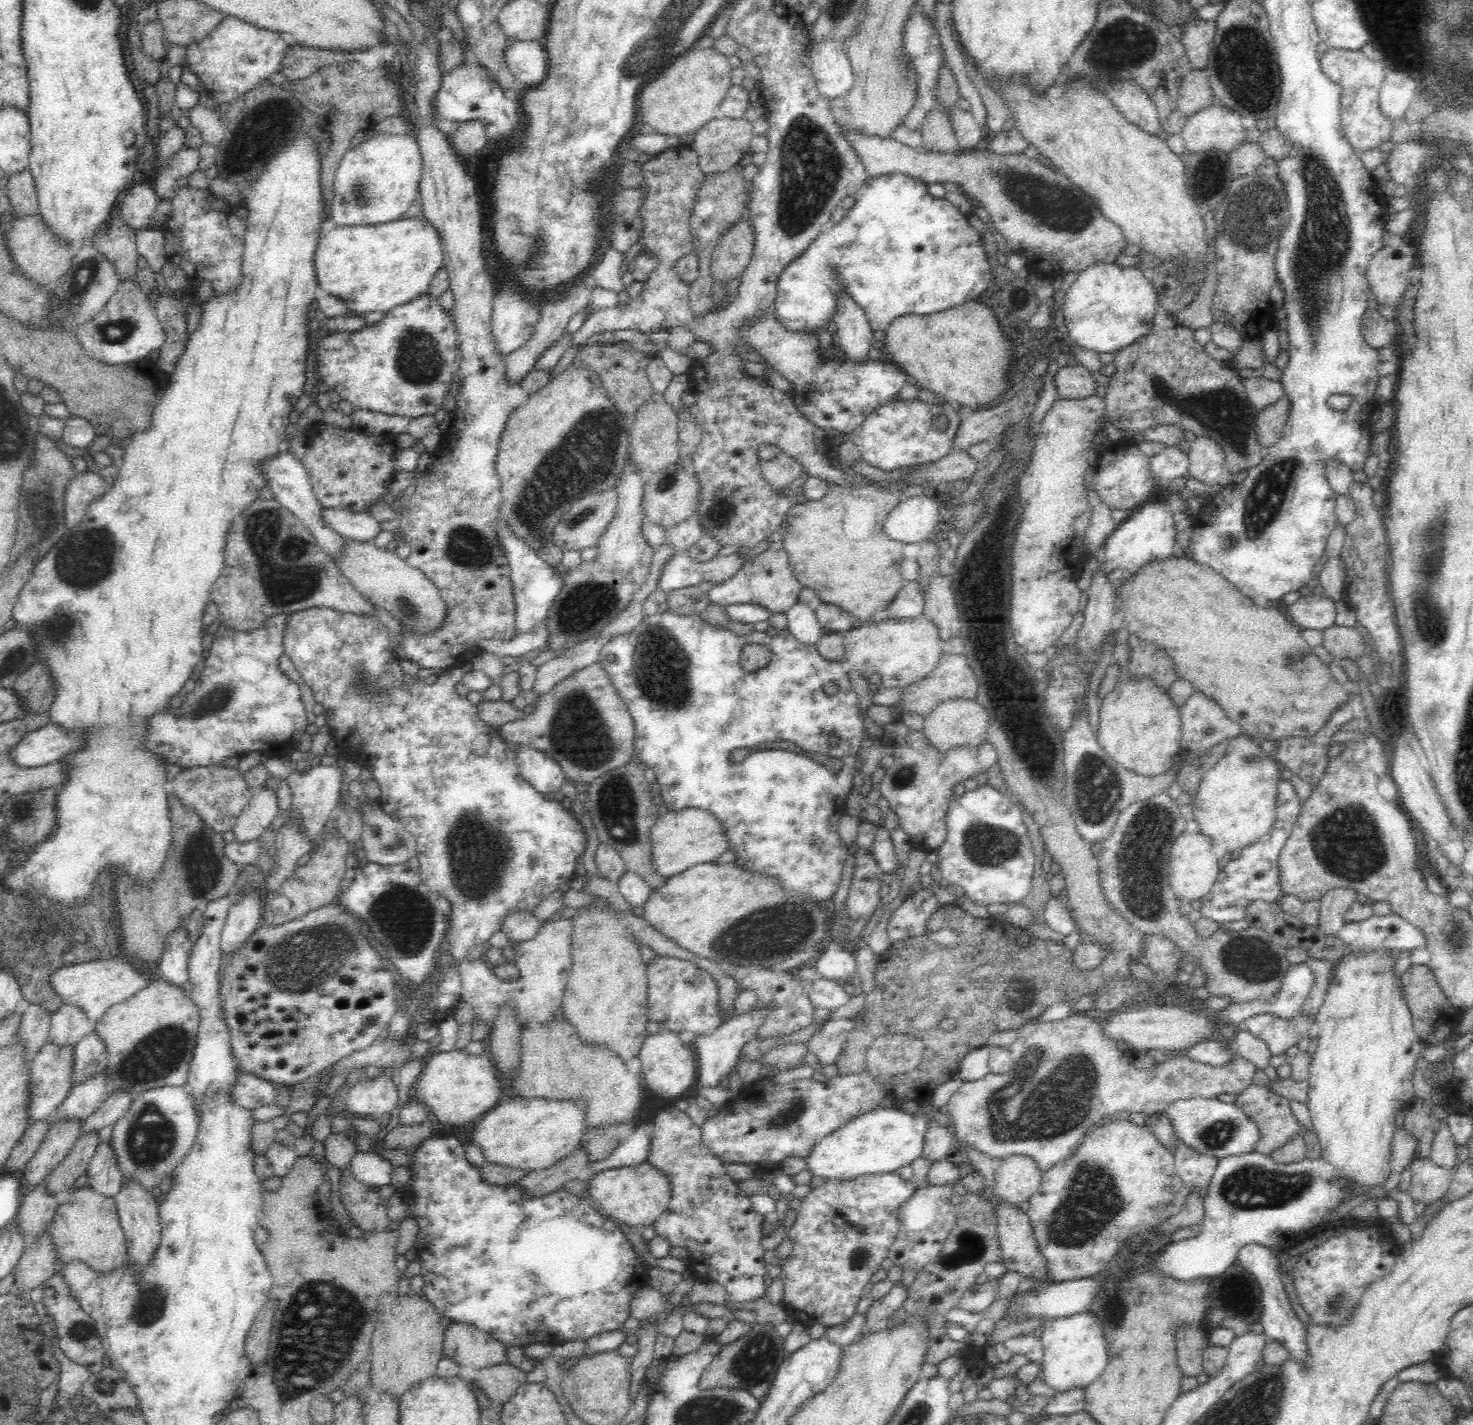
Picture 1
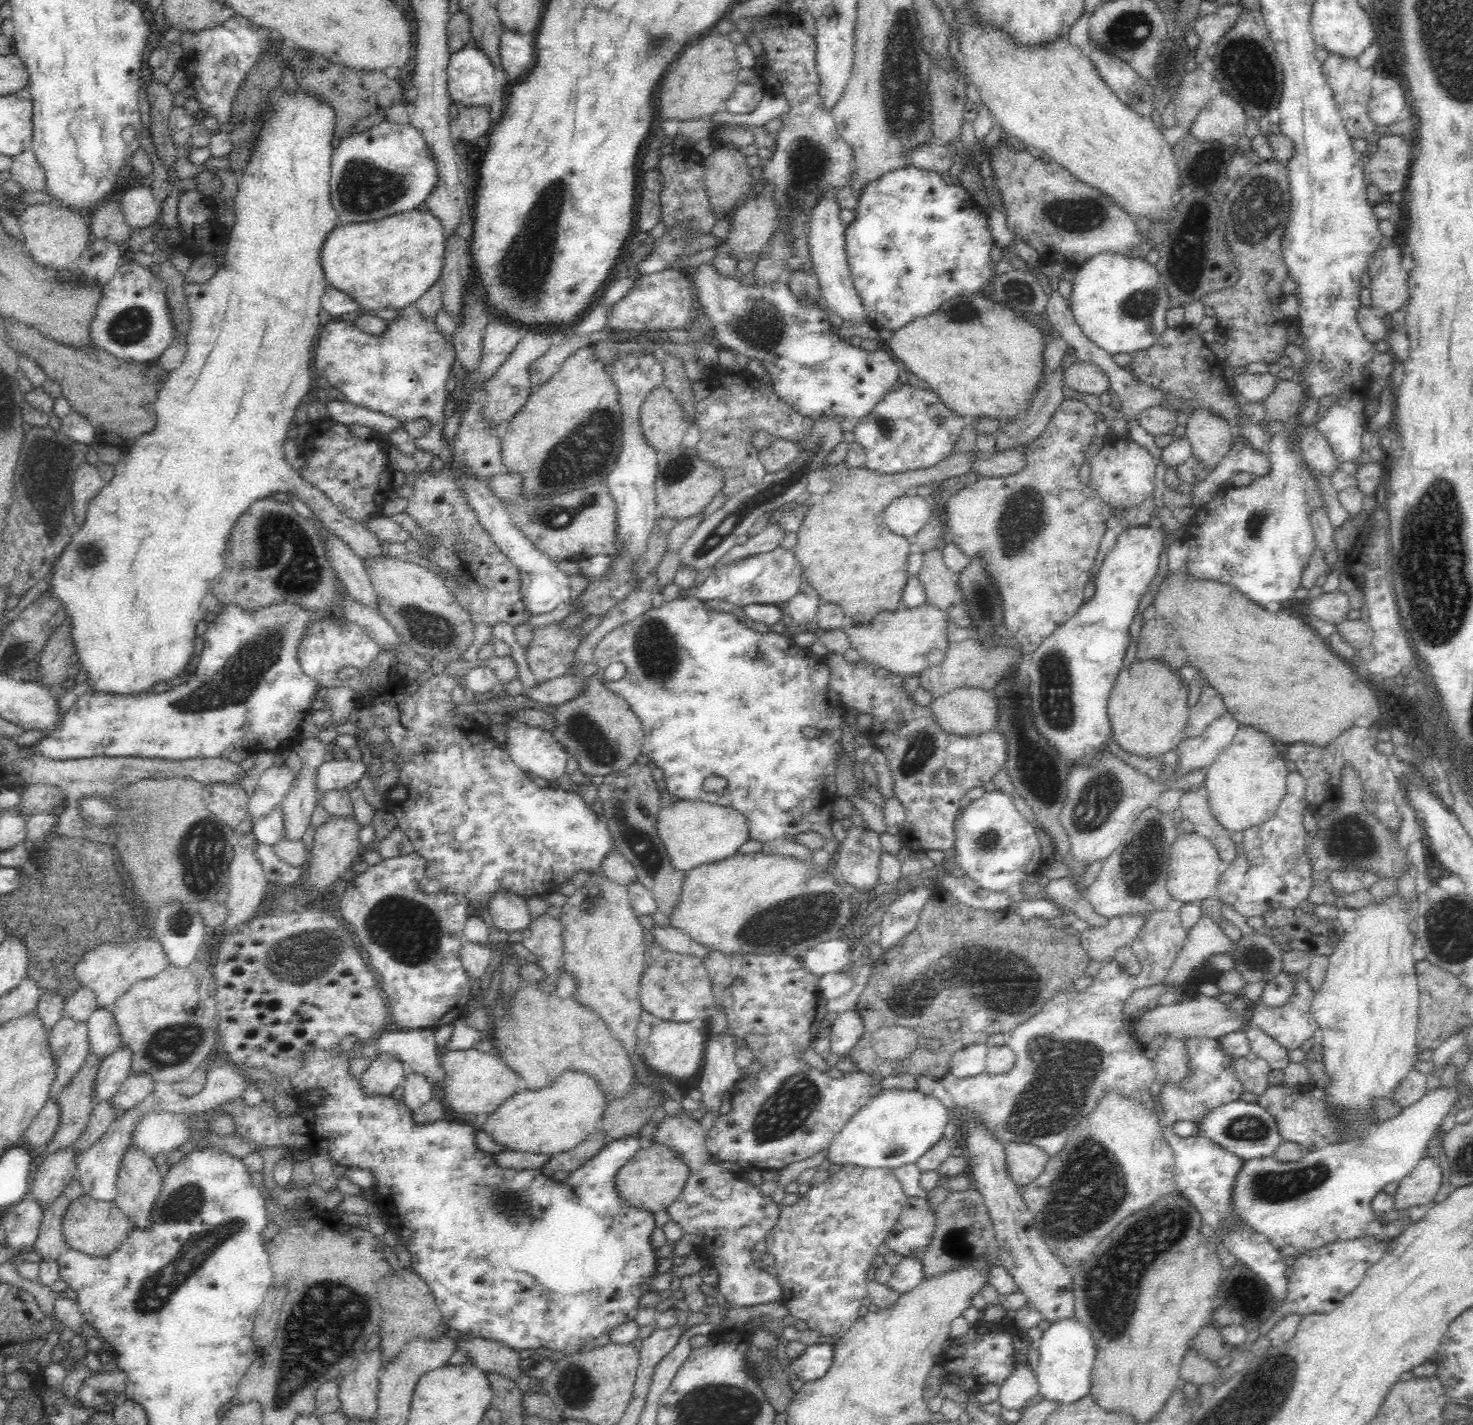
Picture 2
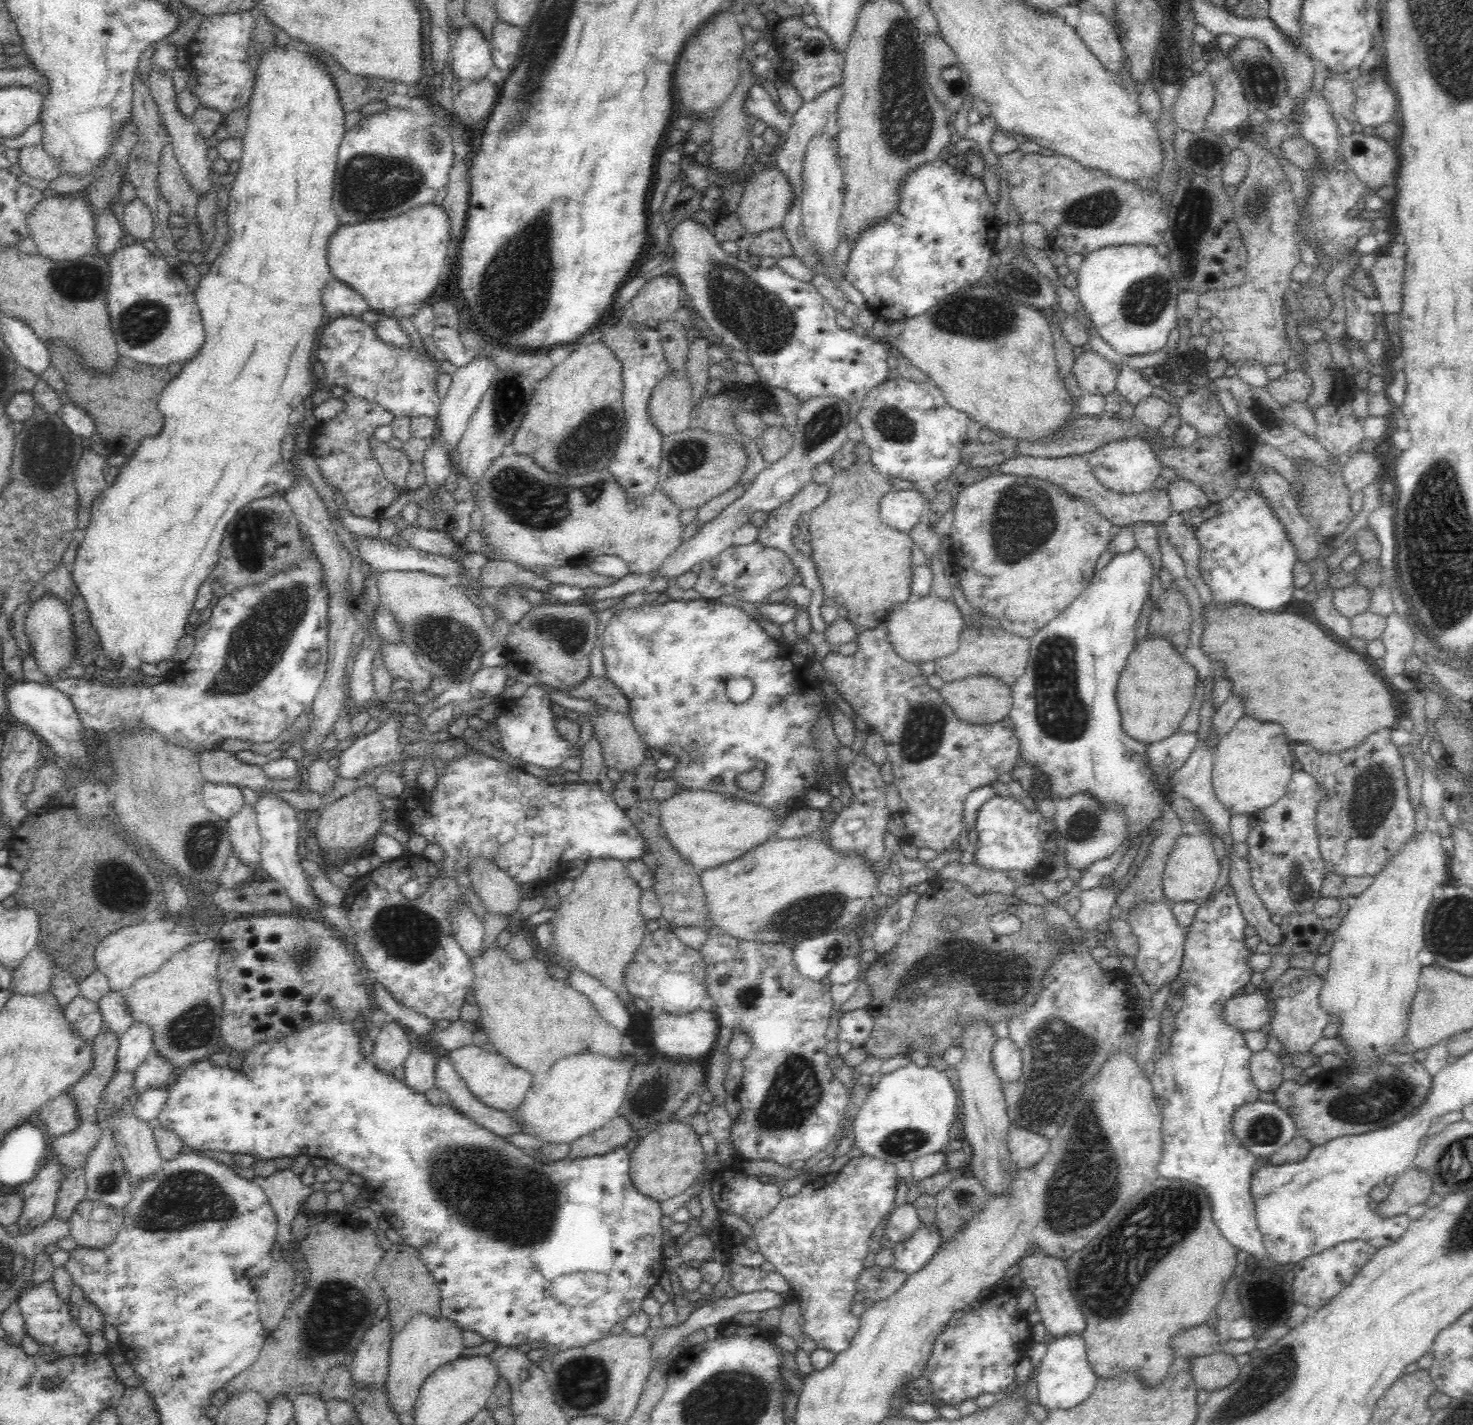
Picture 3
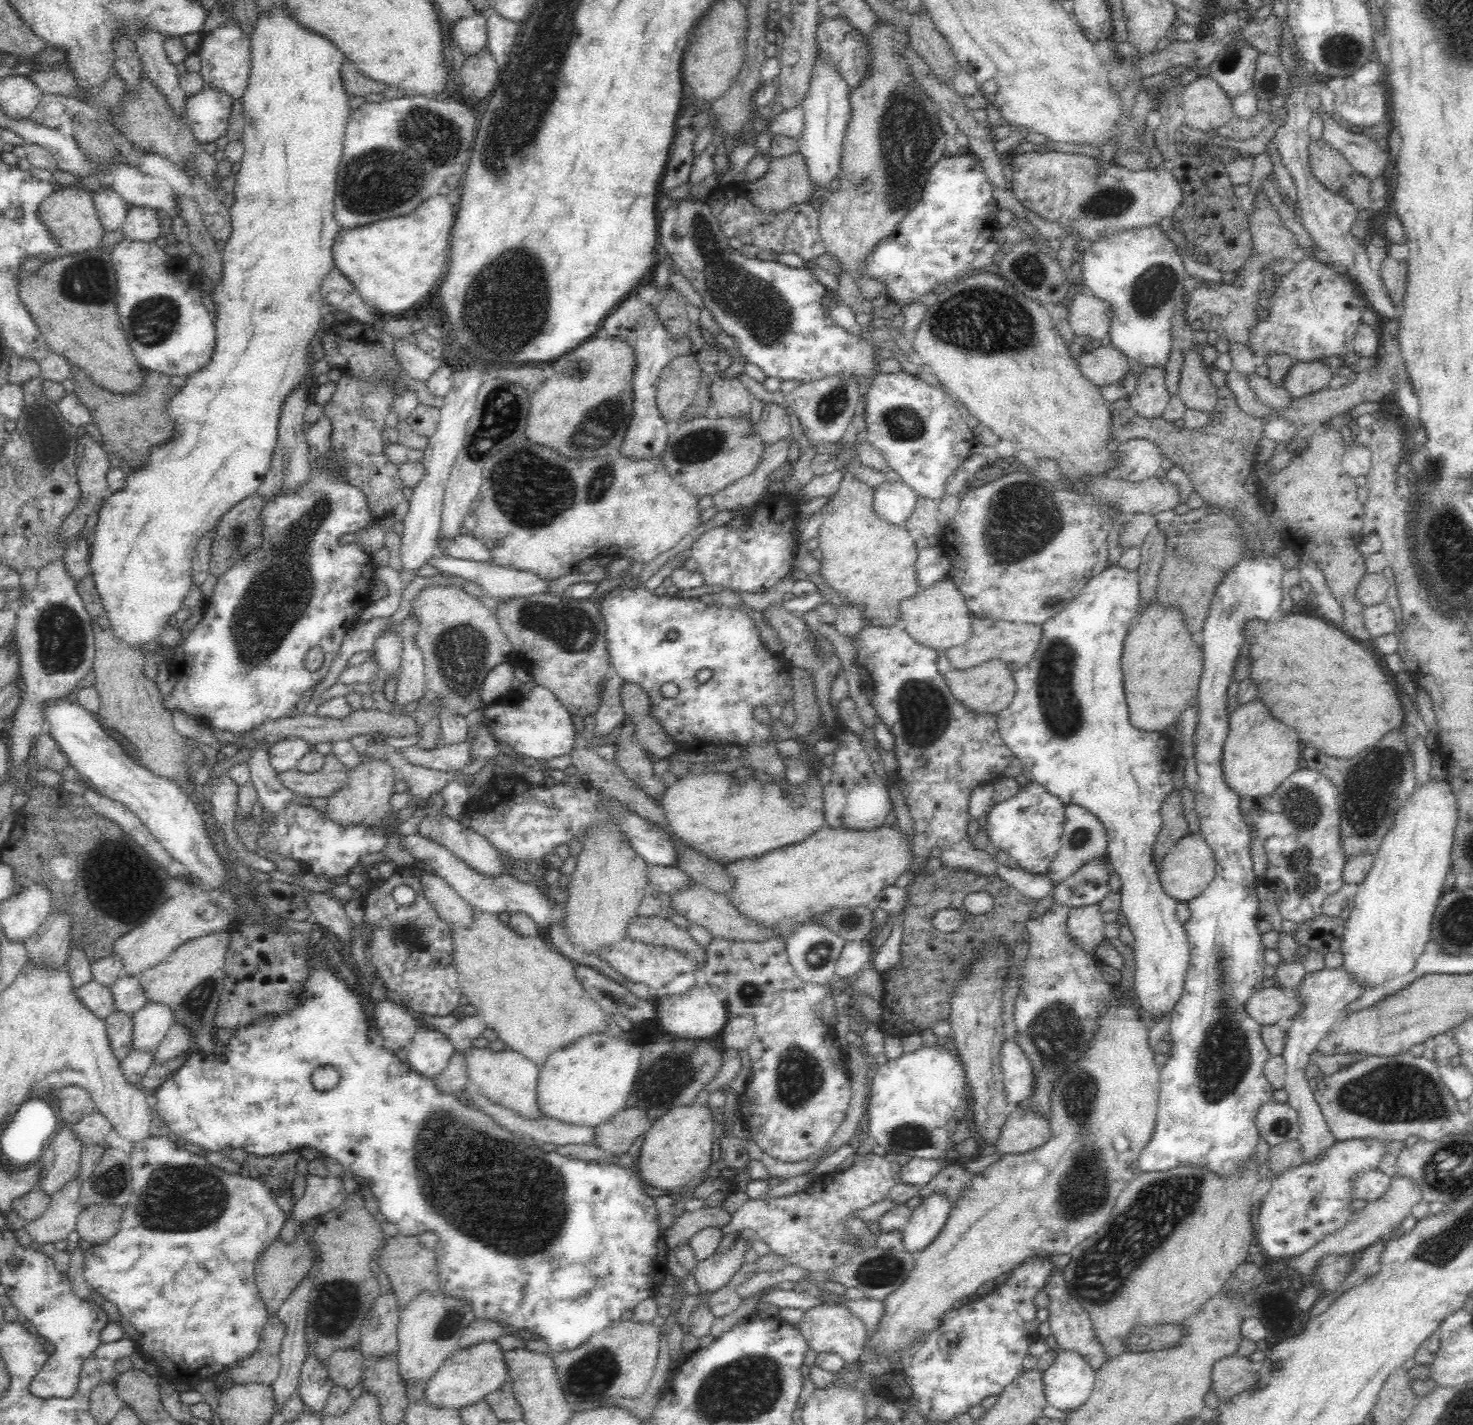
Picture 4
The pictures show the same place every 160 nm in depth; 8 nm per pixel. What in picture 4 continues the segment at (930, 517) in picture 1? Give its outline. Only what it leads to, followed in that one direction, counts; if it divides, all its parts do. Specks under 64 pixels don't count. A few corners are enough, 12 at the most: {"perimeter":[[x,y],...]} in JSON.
{"perimeter":[[904,482],[875,488],[874,511],[889,524],[910,520],[917,495]]}

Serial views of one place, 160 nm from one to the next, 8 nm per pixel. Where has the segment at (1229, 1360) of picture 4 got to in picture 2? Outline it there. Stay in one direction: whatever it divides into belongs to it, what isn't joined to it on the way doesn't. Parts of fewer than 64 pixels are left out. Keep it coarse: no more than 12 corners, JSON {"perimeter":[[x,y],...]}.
{"perimeter":[[1192,1346],[1179,1366],[1182,1382],[1212,1382],[1220,1370]]}

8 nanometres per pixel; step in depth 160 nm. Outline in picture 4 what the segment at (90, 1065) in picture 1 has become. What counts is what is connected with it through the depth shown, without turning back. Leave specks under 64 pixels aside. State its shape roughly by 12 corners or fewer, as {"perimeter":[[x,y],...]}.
{"perimeter":[[122,975],[109,990],[114,1011],[133,1015],[148,1004],[139,976]]}

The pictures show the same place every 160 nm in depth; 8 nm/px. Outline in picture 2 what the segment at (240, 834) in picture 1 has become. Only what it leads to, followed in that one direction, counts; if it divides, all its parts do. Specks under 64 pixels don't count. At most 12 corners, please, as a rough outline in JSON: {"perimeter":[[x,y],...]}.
{"perimeter":[[270,767],[248,796],[252,824],[281,806],[295,772]]}

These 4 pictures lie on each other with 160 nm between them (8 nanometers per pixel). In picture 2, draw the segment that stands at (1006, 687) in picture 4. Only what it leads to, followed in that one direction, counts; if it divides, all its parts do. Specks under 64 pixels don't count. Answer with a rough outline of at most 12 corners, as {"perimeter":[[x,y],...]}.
{"perimeter":[[955,688],[928,707],[946,735],[995,729],[996,698]]}

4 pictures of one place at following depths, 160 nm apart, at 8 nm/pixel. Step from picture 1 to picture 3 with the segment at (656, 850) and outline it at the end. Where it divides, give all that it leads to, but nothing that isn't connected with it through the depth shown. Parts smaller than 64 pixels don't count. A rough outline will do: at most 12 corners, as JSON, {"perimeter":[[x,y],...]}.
{"perimeter":[[702,789],[660,801],[659,826],[699,871],[770,839],[770,809]]}

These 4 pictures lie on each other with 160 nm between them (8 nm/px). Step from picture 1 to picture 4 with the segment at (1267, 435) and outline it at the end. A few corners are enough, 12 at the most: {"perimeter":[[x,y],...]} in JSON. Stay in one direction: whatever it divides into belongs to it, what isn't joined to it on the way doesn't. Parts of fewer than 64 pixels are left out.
{"perimeter":[[1294,361],[1282,387],[1294,399],[1335,383],[1335,370]]}

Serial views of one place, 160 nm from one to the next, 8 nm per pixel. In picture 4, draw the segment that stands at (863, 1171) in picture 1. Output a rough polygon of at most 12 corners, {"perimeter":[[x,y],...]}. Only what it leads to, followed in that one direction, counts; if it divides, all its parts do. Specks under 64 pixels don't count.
{"perimeter":[[952,1046],[878,1066],[867,1133],[890,1157],[941,1158],[966,1096]]}

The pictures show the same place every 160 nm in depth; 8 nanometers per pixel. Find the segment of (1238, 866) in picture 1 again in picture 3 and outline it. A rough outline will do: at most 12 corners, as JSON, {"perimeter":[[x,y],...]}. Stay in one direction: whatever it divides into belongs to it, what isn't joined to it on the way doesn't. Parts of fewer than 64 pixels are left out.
{"perimeter":[[1302,769],[1249,815],[1250,881],[1270,914],[1310,912],[1327,870]]}

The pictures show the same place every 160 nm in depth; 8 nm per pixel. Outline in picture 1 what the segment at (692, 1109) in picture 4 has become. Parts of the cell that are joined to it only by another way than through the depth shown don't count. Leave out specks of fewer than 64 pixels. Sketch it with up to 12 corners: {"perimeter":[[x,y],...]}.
{"perimeter":[[646,1163],[585,1178],[592,1207],[616,1226],[648,1226],[670,1181]]}

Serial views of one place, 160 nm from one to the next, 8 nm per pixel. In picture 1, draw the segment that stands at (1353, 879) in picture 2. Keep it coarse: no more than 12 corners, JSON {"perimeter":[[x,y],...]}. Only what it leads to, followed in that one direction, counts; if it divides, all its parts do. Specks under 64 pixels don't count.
{"perimeter":[[1333,888],[1322,895],[1316,929],[1338,937],[1356,891]]}

